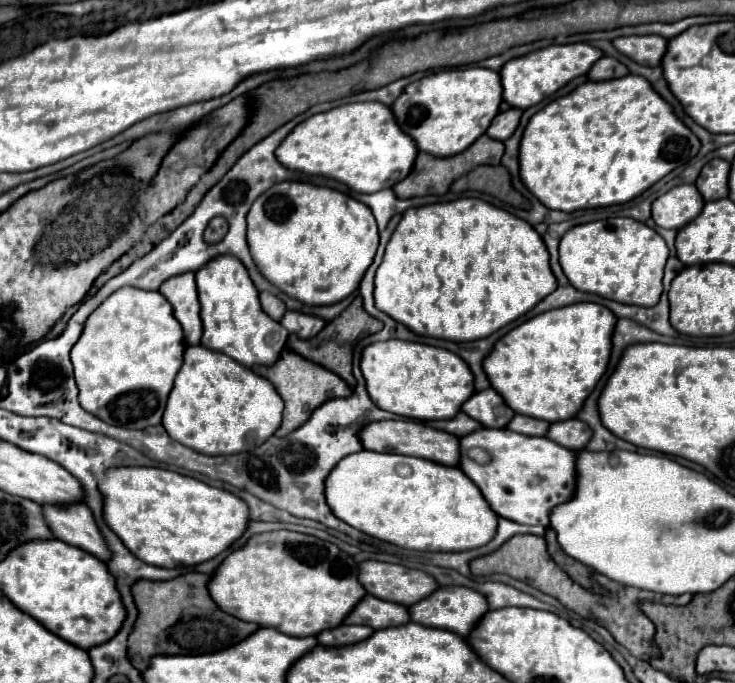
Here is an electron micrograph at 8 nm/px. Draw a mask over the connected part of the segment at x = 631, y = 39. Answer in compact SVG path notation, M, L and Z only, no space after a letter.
M625 36L625 38L615 38L613 44L615 48L635 60L637 64L643 66L659 66L661 58L667 52L667 38L663 36Z

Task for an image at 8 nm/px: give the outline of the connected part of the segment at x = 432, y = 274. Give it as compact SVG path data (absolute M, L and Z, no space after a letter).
M459 198L459 200L451 200L451 202L437 202L437 204L425 204L425 206L409 208L403 212L403 218L395 228L395 232L393 232L393 236L385 248L383 262L375 274L375 304L379 310L389 314L393 320L405 324L407 328L411 328L413 332L417 332L421 336L433 336L433 338L455 340L455 342L479 340L479 338L493 334L501 326L513 322L521 314L529 312L537 302L547 298L557 286L557 280L553 282L553 278L555 276L549 268L549 252L547 252L541 236L533 230L533 226L529 222L525 222L525 220L521 220L521 218L501 210L501 208L495 208L493 204L487 204L481 198Z

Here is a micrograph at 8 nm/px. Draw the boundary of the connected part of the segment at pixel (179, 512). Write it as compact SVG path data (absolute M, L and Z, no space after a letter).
M111 468L101 478L111 530L143 562L161 568L197 566L225 552L249 526L249 506L235 494L163 468Z

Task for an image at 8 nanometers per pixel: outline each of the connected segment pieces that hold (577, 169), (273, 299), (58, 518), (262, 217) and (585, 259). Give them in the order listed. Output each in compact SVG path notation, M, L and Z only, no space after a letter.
M623 76L609 82L585 82L571 94L561 96L541 108L527 124L521 148L519 166L523 184L551 210L575 212L583 208L601 208L611 204L623 204L671 170L687 164L697 156L701 140L675 116L673 108L653 90L643 76Z
M261 292L261 306L275 320L281 320L283 314L285 314L285 304L271 292Z
M43 506L43 514L47 516L47 524L51 524L51 530L59 540L63 540L69 546L87 550L103 562L111 560L107 540L103 538L89 506Z
M285 180L265 190L259 200L253 202L247 214L247 242L257 268L279 290L309 306L329 306L357 290L365 270L373 262L379 232L371 210L363 202L325 186Z
M609 218L573 226L559 244L561 268L577 290L635 306L655 306L659 302L667 256L665 240L633 218Z

